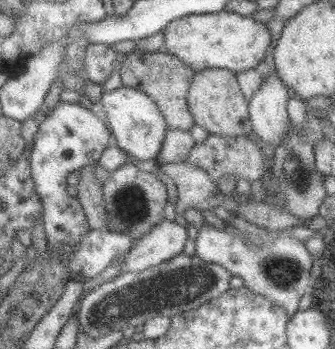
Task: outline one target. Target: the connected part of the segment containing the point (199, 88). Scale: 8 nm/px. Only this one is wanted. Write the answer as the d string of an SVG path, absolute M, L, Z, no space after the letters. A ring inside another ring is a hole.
M206 69L194 75L188 98L195 124L210 135L220 137L248 136L253 131L249 120L249 101L241 91L236 75L227 69Z

